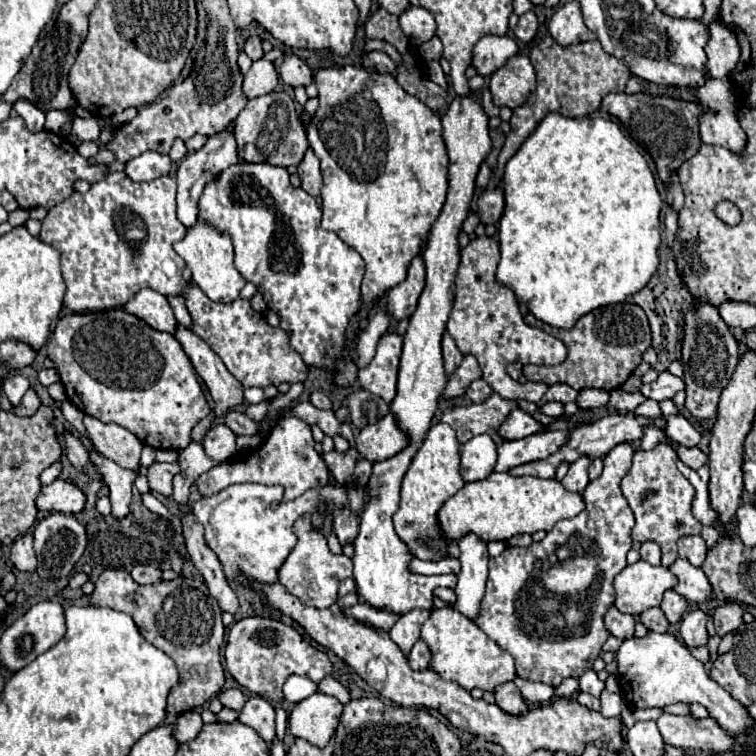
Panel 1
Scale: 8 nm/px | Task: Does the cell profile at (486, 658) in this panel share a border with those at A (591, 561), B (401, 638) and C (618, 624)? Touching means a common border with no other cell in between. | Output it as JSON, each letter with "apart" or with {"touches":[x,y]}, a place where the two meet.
{"A":{"touches":[497,644]},"B":{"touches":[422,625]},"C":"apart"}

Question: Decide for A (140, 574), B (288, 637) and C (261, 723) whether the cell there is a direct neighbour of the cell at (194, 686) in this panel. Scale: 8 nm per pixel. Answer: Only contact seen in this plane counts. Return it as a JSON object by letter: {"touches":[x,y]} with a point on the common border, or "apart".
{"A":{"touches":[142,584]},"B":{"touches":[224,638]},"C":"apart"}

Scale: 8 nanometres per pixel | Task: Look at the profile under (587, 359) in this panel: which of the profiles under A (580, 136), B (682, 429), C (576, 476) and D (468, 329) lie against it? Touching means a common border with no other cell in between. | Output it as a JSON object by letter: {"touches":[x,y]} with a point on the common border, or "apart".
{"A":{"touches":[579,319]},"B":"apart","C":"apart","D":{"touches":[553,336]}}

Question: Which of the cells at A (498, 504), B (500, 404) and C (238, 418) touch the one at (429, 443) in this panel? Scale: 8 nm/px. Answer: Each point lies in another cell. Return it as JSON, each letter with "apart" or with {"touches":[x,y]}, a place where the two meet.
{"A":{"touches":[438,511]},"B":{"touches":[454,431]},"C":"apart"}

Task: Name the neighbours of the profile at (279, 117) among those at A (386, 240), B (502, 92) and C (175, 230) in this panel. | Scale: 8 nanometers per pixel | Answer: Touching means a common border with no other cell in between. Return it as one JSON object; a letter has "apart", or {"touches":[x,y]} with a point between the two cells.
{"A":{"touches":[307,138]},"B":"apart","C":"apart"}

